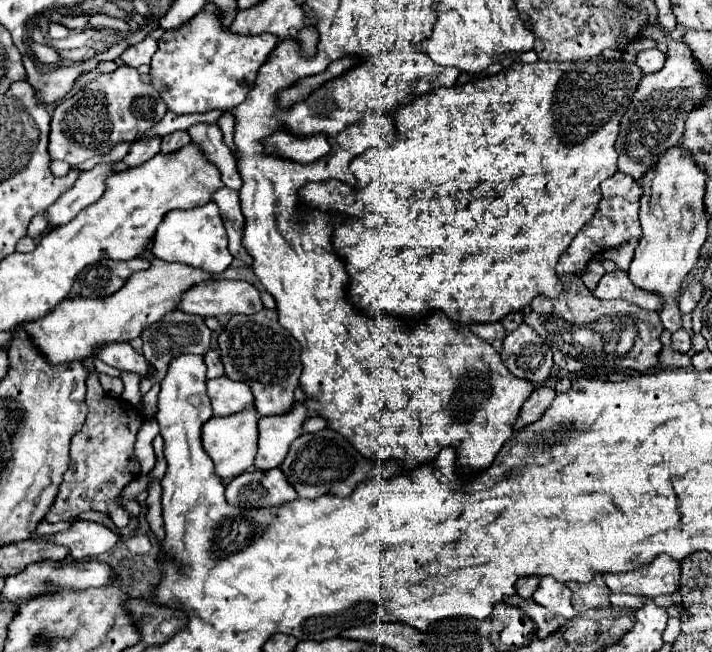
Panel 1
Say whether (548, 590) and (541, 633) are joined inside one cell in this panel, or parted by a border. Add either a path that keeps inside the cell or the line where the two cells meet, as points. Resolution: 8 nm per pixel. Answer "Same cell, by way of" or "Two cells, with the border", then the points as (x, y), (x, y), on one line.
Two cells, with the border (531, 600), (535, 601), (536, 603), (539, 603), (539, 606), (542, 606), (544, 609), (554, 612), (555, 615), (563, 615), (569, 621)

